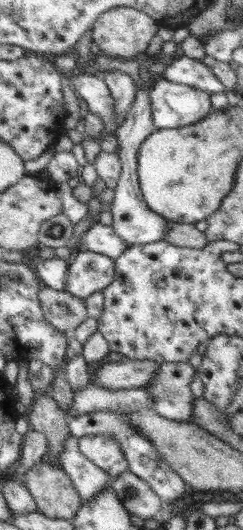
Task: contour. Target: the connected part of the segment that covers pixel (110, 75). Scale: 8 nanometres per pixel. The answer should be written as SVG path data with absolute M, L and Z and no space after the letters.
M107 70L103 74L105 83L114 97L114 122L121 125L136 96L137 86L133 79L121 70Z

